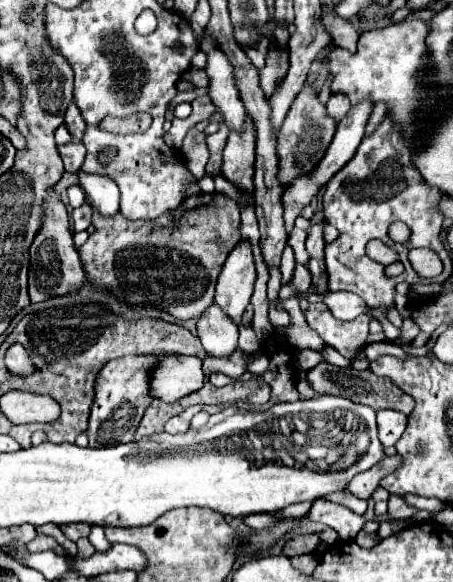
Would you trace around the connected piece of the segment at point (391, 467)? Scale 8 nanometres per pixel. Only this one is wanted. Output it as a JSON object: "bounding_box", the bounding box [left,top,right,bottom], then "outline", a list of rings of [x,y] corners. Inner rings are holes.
{"bounding_box":[346,454,402,500],"outline":[[[398,454],[380,460],[380,464],[372,466],[370,470],[366,470],[366,472],[362,472],[362,474],[358,474],[358,476],[354,476],[354,478],[350,480],[350,484],[348,484],[346,490],[348,490],[350,494],[354,494],[356,498],[368,500],[368,498],[374,494],[374,490],[378,488],[378,482],[380,482],[384,476],[392,474],[392,472],[400,466],[400,462],[402,462],[402,458],[400,458]]]}

